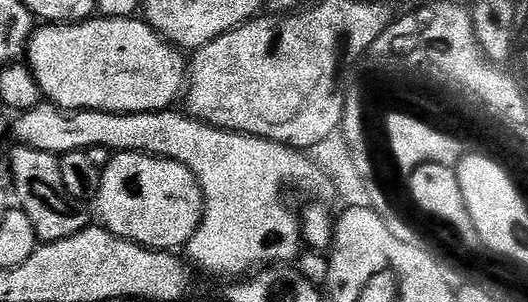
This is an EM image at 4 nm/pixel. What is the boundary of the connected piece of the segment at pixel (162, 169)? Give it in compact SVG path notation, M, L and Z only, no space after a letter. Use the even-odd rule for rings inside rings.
M114 153L108 167L102 170L100 191L96 198L101 224L116 237L134 241L146 249L178 251L196 235L202 222L202 192L200 183L184 163L167 157L153 157L151 153Z

